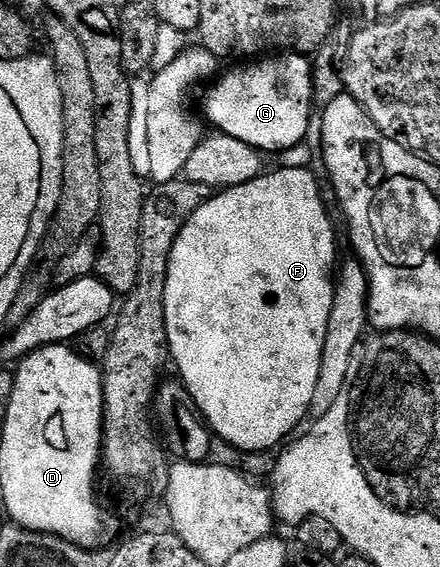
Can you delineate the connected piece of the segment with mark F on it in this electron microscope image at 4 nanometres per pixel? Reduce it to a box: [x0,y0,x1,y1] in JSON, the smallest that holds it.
[165,168,336,452]

